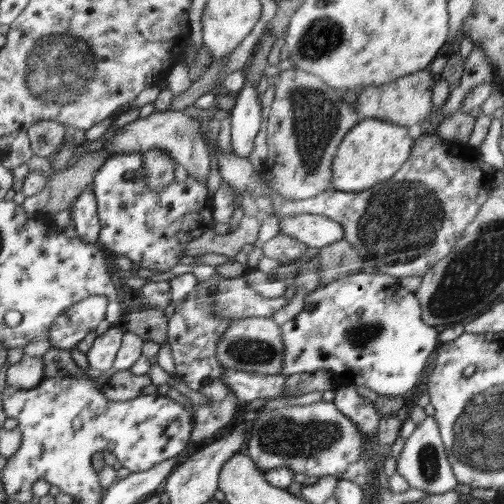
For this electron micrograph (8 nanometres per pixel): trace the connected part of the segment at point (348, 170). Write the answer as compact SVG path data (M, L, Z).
M374 118L362 119L357 126L354 126L354 134L350 134L346 142L341 142L342 150L337 150L338 158L333 158L334 186L331 189L362 192L392 178L409 160L410 150L413 150L414 140L408 134L408 129L402 125Z

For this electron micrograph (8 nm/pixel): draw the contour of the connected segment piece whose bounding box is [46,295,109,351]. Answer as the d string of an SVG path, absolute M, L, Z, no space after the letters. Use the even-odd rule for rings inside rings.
M94 295L77 302L58 316L52 324L48 337L50 349L70 351L89 332L107 317L108 299L104 295Z

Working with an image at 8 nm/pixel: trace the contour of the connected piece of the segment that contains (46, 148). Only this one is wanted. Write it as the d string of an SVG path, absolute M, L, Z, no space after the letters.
M54 120L36 122L26 130L32 156L49 157L58 150L65 138L66 126Z

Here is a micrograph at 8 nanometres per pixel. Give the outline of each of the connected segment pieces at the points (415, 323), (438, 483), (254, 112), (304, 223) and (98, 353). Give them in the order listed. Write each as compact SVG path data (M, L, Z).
M360 271L358 274L352 274L337 281L325 285L321 284L316 290L313 290L306 295L304 302L304 309L281 326L281 337L284 343L284 350L282 370L278 375L289 377L291 374L316 372L316 370L320 369L331 370L334 374L346 373L352 378L353 384L367 386L370 390L373 390L382 396L406 395L406 392L408 392L410 388L414 388L414 386L418 384L418 380L422 378L420 372L424 372L426 362L428 362L428 356L430 356L430 352L436 348L439 336L438 332L436 332L436 328L424 321L420 300L414 293L405 289L404 285L400 283L399 278L382 272L368 273Z
M427 416L405 440L402 453L398 456L396 471L408 481L410 488L426 491L428 495L444 494L454 490L458 486L458 480L454 477L452 468L447 460L445 447L441 441L439 426L434 417Z
M256 84L244 86L238 92L231 119L231 150L239 157L249 158L254 150L254 138L263 125L261 98L256 93Z
M319 214L278 216L280 233L298 239L310 248L322 248L345 238L341 223Z
M115 325L104 334L98 335L86 353L88 364L102 372L110 369L120 348L123 333L124 329L120 325Z

